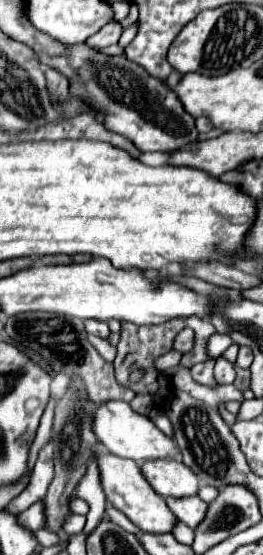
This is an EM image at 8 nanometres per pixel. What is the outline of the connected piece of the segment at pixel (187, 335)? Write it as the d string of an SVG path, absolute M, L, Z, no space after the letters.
M184 328L178 336L176 336L176 340L174 340L174 350L178 350L178 352L190 352L192 348L194 348L194 330L192 328Z

